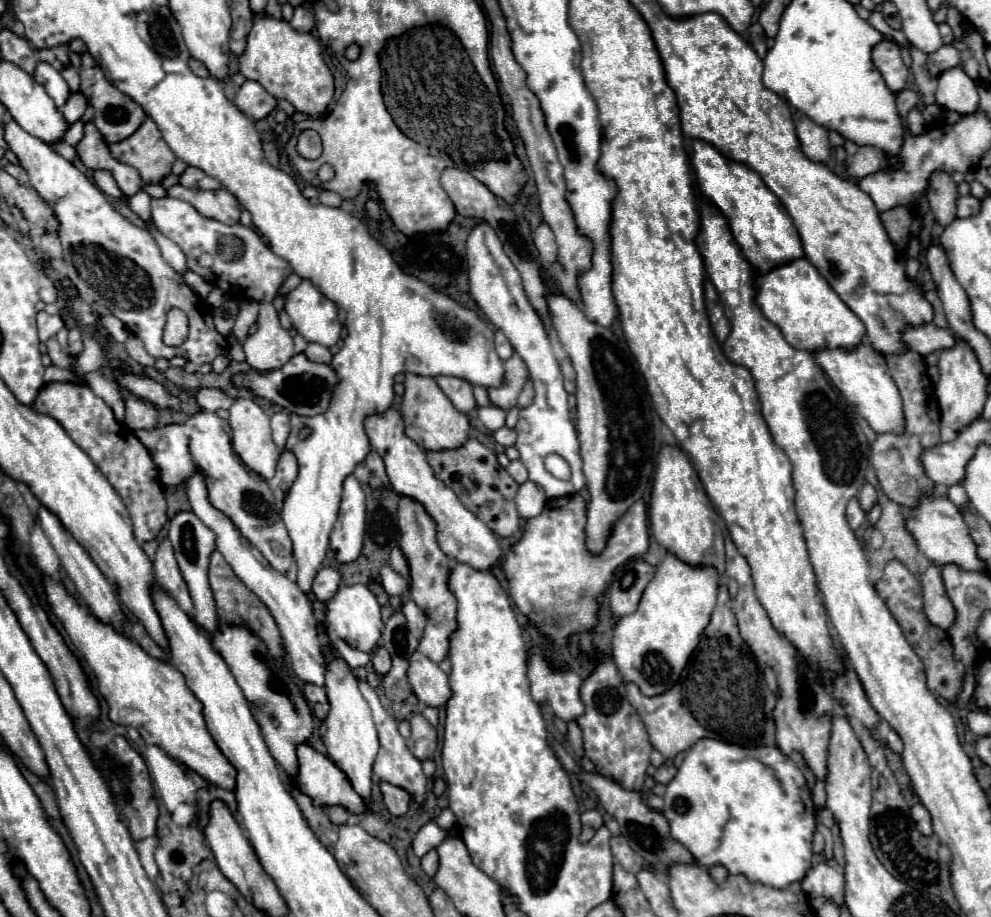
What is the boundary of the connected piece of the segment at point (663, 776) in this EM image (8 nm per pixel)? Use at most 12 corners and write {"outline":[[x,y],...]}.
{"outline":[[666,762],[656,770],[654,780],[668,784],[676,774],[674,764]]}

